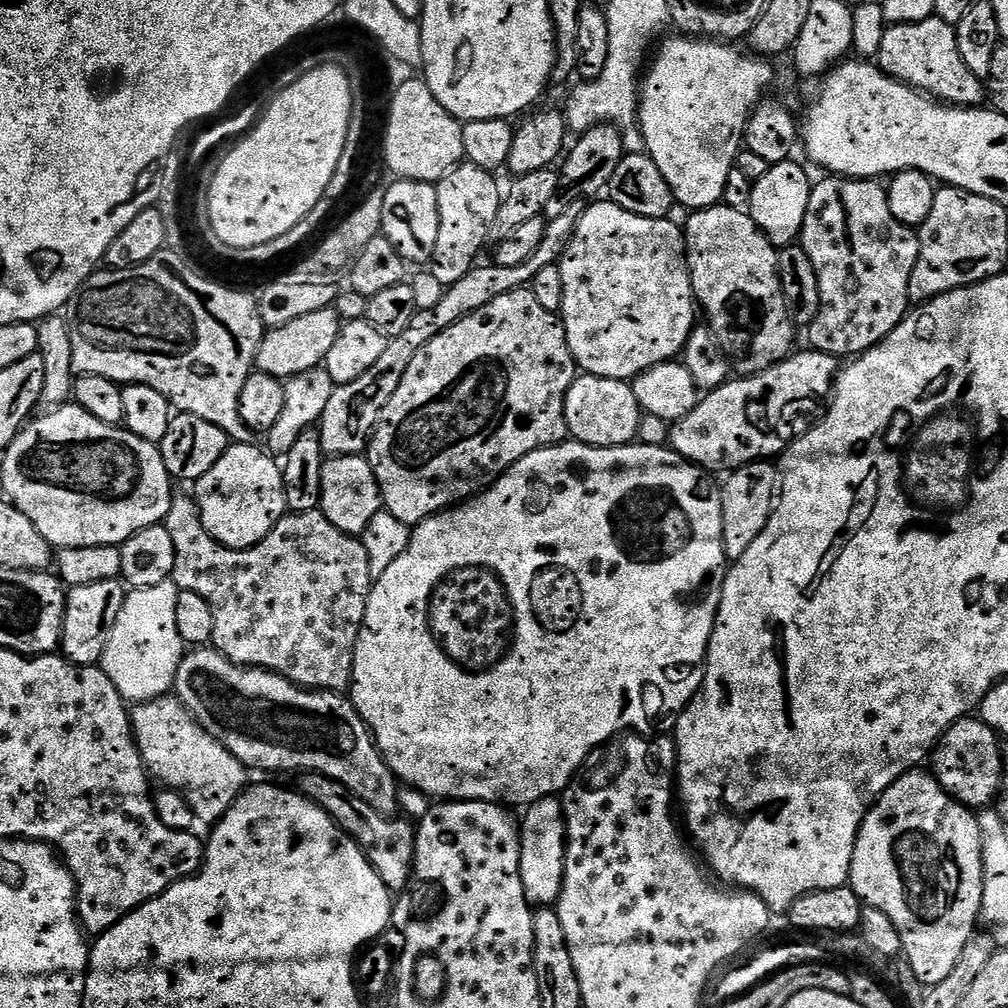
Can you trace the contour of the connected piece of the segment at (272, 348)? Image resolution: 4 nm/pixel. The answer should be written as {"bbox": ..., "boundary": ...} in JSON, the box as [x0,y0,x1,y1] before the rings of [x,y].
{"bbox":[256,307,341,381],"boundary":[[[330,307],[314,310],[314,314],[305,314],[303,318],[294,318],[286,322],[286,326],[267,329],[258,346],[256,368],[277,376],[279,380],[287,381],[306,370],[321,367],[326,354],[330,354],[330,346],[334,346],[334,338],[338,338],[341,323],[335,307]]]}

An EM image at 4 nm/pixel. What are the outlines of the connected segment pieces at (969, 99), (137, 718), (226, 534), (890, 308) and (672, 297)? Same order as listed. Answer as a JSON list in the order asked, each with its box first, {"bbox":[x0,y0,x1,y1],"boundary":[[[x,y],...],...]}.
[{"bbox":[878,15,986,106],"boundary":[[[935,15],[926,22],[889,26],[886,34],[882,34],[878,66],[887,76],[948,106],[976,106],[986,96],[985,81],[970,74],[970,66],[966,66],[966,62],[962,62],[962,54],[958,54],[955,27]]]},{"bbox":[99,580,250,826],"boundary":[[[172,580],[129,591],[99,667],[127,703],[145,702],[133,707],[130,715],[132,733],[136,736],[136,745],[149,777],[156,779],[157,776],[163,787],[182,793],[196,811],[197,821],[201,825],[212,826],[228,813],[230,806],[240,797],[249,783],[250,772],[184,709],[182,701],[172,694],[162,696],[173,689],[177,668],[186,655],[185,642],[178,634],[179,593],[180,589]]]},{"bbox":[194,443,288,548],"boundary":[[[233,443],[206,475],[195,481],[194,499],[202,526],[206,526],[219,544],[225,544],[227,548],[254,546],[262,542],[262,538],[266,538],[266,534],[270,534],[270,530],[274,530],[276,523],[288,512],[284,473],[281,465],[271,459],[275,460],[256,444]]]},{"bbox":[798,174,920,358],"boundary":[[[828,174],[823,177],[825,180],[816,180],[812,186],[810,194],[810,206],[806,206],[806,222],[800,231],[800,239],[798,241],[800,247],[806,250],[806,254],[810,254],[810,262],[814,262],[814,270],[818,274],[818,294],[820,295],[820,309],[818,310],[818,318],[814,318],[814,322],[807,329],[808,340],[813,349],[818,352],[825,352],[837,358],[855,358],[865,352],[870,351],[881,344],[898,325],[902,323],[905,316],[910,311],[910,301],[908,291],[910,290],[910,274],[914,274],[914,266],[918,262],[918,250],[920,249],[920,237],[917,229],[908,228],[902,222],[898,222],[898,218],[894,218],[894,214],[890,214],[890,202],[888,201],[888,193],[883,183],[877,182],[872,178],[853,178],[850,176],[837,176]]]},{"bbox":[559,198,698,382],"boundary":[[[607,198],[597,199],[585,207],[582,218],[574,230],[574,238],[559,262],[562,274],[562,294],[564,295],[562,319],[568,345],[576,360],[576,367],[581,373],[607,380],[631,382],[654,366],[675,361],[688,345],[692,329],[698,324],[698,320],[696,320],[698,305],[696,297],[692,295],[692,279],[688,273],[688,254],[684,243],[684,230],[679,223],[676,225],[674,221],[675,219],[672,218],[659,220],[658,218],[642,218],[638,214],[630,214],[630,210],[622,210],[622,206],[612,203]]]}]

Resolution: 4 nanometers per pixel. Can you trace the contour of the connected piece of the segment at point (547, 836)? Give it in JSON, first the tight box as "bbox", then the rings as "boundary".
{"bbox":[519,798,564,906],"boundary":[[[556,798],[539,800],[527,805],[524,821],[519,821],[520,829],[520,873],[522,886],[529,904],[552,906],[560,896],[564,881],[564,809]]]}

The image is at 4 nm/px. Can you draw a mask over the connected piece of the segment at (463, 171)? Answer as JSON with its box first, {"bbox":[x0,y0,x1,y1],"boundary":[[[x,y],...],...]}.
{"bbox":[430,162,502,286],"boundary":[[[462,162],[458,167],[446,173],[436,184],[438,194],[438,242],[434,246],[434,254],[430,261],[430,270],[438,282],[446,286],[459,282],[461,278],[466,278],[472,268],[477,267],[481,259],[480,251],[484,244],[489,243],[488,235],[490,226],[494,226],[494,217],[498,214],[498,206],[502,199],[502,184],[496,181],[497,177],[488,172],[485,168],[479,168],[473,164]]]}

